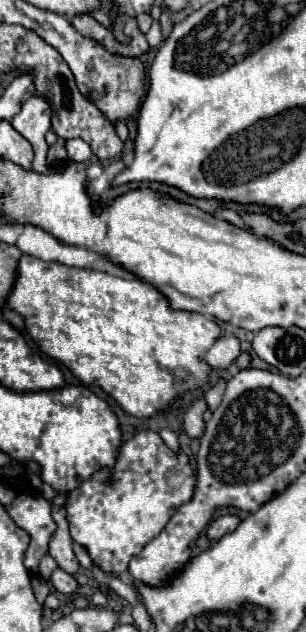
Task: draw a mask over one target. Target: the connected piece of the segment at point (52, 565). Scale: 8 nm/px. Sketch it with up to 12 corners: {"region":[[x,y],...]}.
{"region":[[45,554],[39,562],[39,574],[49,580],[57,562]]}

